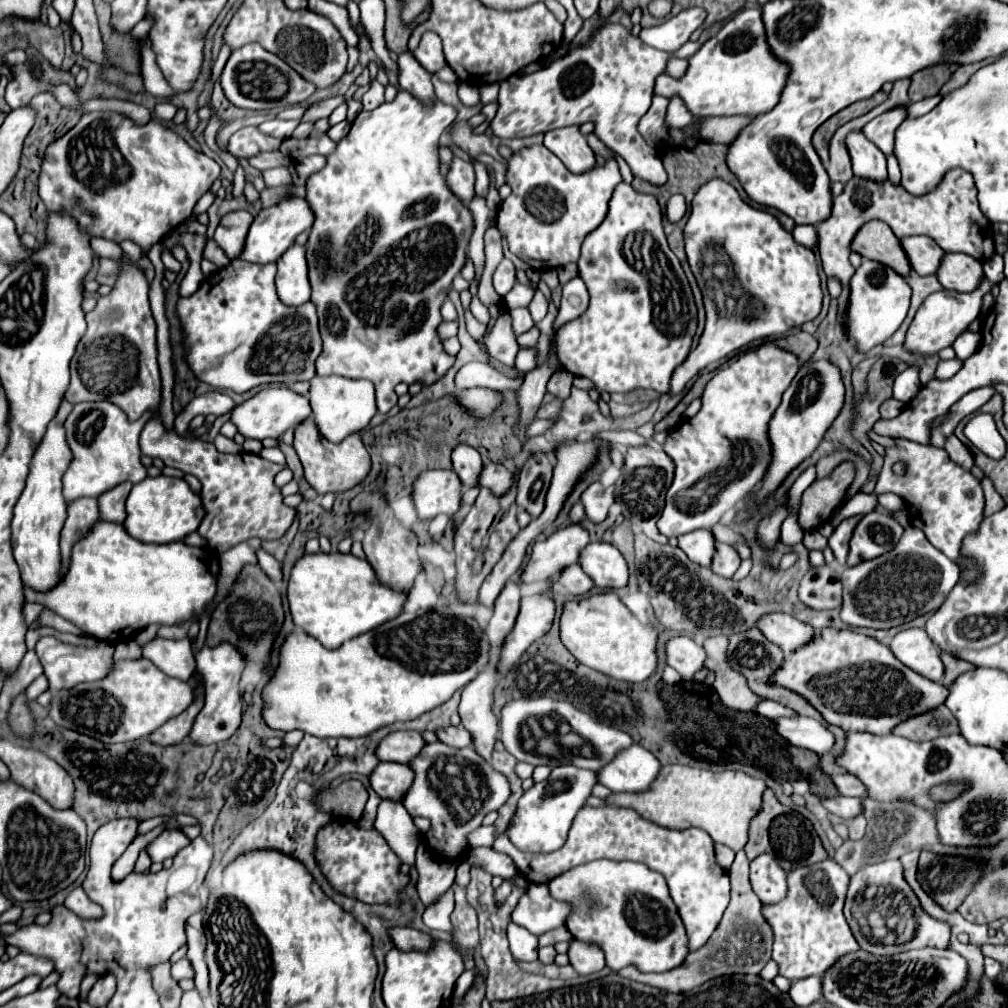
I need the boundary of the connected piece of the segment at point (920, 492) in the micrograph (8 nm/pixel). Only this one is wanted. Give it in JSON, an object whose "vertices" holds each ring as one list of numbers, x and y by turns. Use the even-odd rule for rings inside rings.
{"vertices":[[902,438,894,442,894,446,884,448,884,466,874,494,898,494,908,506,910,524,920,528,932,546,960,566,962,582,974,582,980,576,980,568,962,556,960,544,968,534,976,532,980,528,980,520,984,520,984,492,980,480,974,478,966,468,954,464,942,448,932,444,922,446],[896,462,904,462,904,474,894,474,892,466]]}

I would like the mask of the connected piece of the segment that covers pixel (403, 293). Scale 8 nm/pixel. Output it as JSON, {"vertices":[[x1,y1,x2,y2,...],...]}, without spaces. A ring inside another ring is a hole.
{"vertices":[[400,90,394,102,384,102,382,106,378,106,376,110,362,110,356,120,352,122,350,132,338,142,336,150,326,158,326,166,312,174,306,182,308,194,306,200,312,206,316,220,306,244,306,258,308,258,308,268,310,268,310,284,312,284,312,302,318,308,318,318,320,318,320,334,324,340,324,352,322,356,316,360,316,372,320,376,344,376,344,378,366,378,376,386,376,406,380,414,386,414,390,408,396,406,398,396,394,394,394,386,404,382,408,386,412,384,422,384,432,386,434,382,438,382,454,364,454,356,448,356,442,348,442,340,438,336,438,326,442,324,442,316,440,316,440,306,444,304,448,290,452,286,454,276,460,274,462,266,466,264,468,256,466,256,466,248,468,248,468,228,470,228,470,212,466,210,466,206,452,194,452,190,446,186,444,176,440,174,440,162,438,162,438,138,442,134,442,130,446,126,450,126,454,122,458,112,440,102,436,98,434,104,426,106,424,102,420,102,416,96]]}

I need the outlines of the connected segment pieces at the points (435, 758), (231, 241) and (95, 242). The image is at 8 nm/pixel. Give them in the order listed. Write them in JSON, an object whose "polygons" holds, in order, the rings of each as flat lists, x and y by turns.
{"polygons":[[[440,742,426,744,420,750,420,754,408,762,408,766,414,770,414,780,408,792,402,796,402,806,408,810,410,816,426,816,432,822,432,828,428,830,428,834,424,834,424,838,430,854,438,860,456,860,458,856,462,856,464,848,468,846,466,834,478,828,482,824,482,818,488,812,498,810,510,796,508,780,502,774,498,774,490,766,490,762,484,762,484,758,480,758,472,748,452,748]],[[238,210,238,212,230,212,222,218,222,222,216,228,214,240,216,244,222,248,222,252,234,260,240,256,240,252,244,250,246,244,246,236,248,236,248,228,252,224,252,214,246,210]],[[92,238,92,250,98,254,98,256,106,256,106,258,114,258,114,256,120,256,122,250,116,242,108,242,104,238]]]}

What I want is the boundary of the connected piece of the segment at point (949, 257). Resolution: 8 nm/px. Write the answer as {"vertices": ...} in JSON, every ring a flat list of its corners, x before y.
{"vertices":[[944,254,936,278,946,290,972,292,982,280,982,274,982,262,964,254]]}

